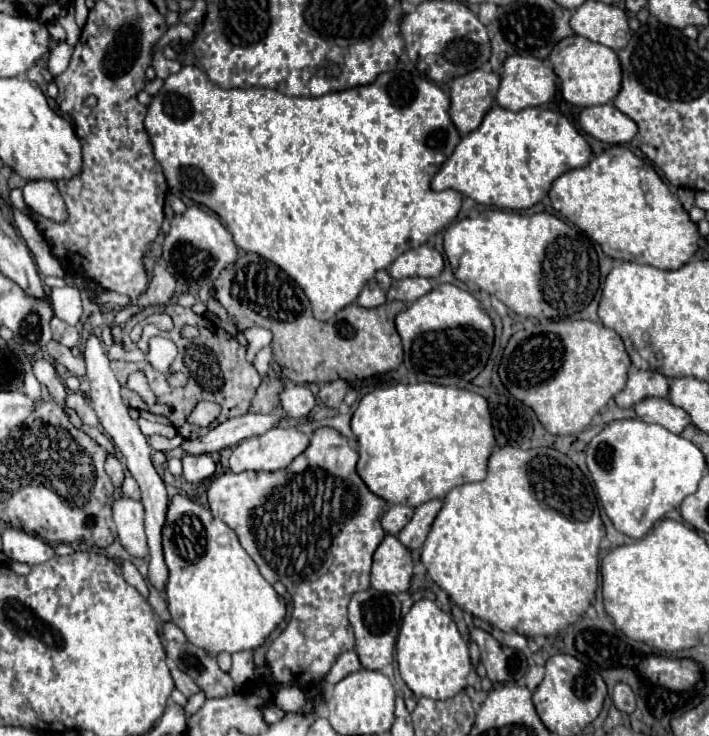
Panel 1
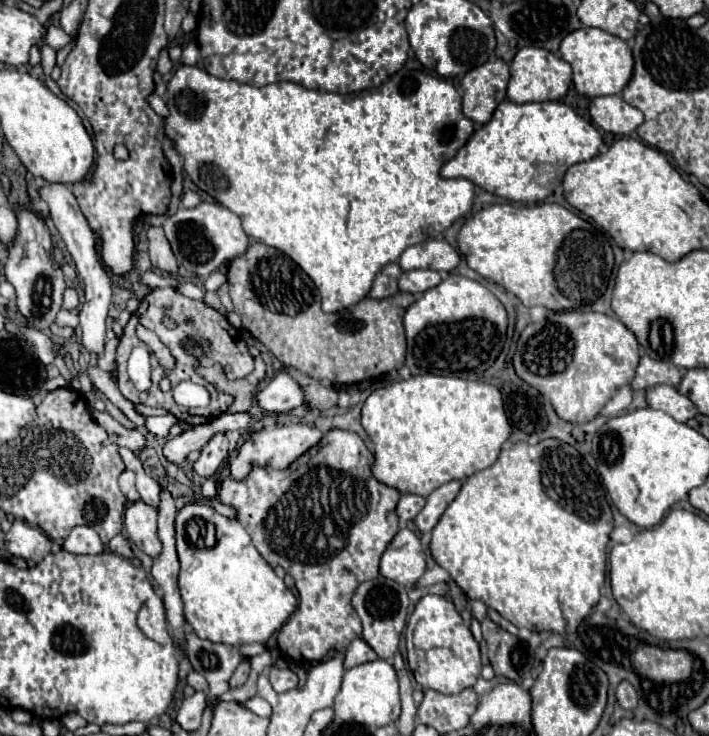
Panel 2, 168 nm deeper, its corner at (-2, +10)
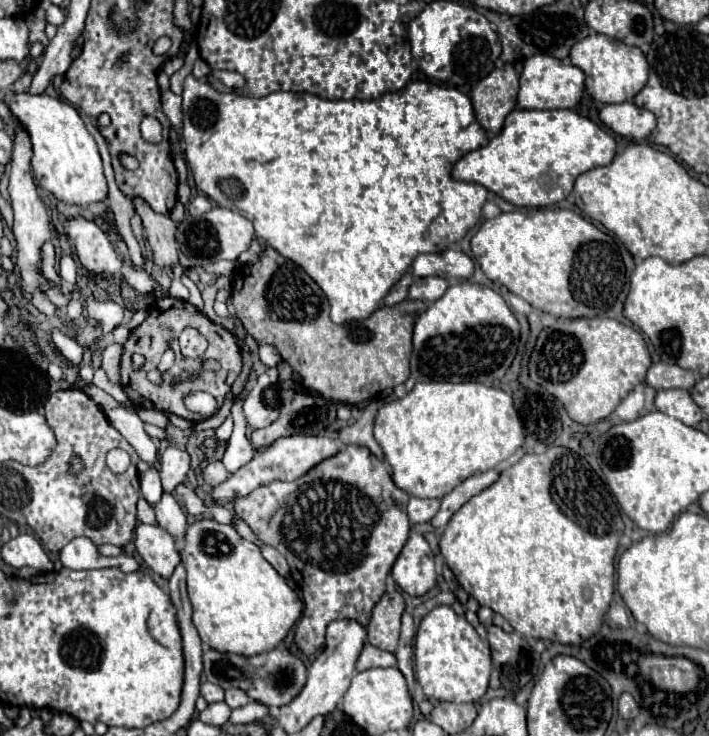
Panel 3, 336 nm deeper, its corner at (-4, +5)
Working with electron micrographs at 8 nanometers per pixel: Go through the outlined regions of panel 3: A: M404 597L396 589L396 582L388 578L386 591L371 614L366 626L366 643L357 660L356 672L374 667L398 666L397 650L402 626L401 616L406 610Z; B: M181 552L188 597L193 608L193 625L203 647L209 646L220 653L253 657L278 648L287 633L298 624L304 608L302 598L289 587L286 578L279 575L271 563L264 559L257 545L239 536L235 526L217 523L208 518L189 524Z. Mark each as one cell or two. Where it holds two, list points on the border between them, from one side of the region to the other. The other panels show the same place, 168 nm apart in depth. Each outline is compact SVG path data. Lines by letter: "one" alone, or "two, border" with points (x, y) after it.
A: two, border (366, 642), (381, 648), (396, 653)
B: one

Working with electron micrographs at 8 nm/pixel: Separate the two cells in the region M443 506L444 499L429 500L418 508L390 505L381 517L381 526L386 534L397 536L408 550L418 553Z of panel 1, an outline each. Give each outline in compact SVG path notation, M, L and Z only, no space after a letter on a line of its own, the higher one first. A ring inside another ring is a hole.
M435 499L414 508L411 520L403 527L397 538L408 550L418 553L425 543L431 525L444 506L444 499Z
M401 504L390 505L381 517L381 526L386 534L397 536L411 520L414 513L415 510L411 506Z

